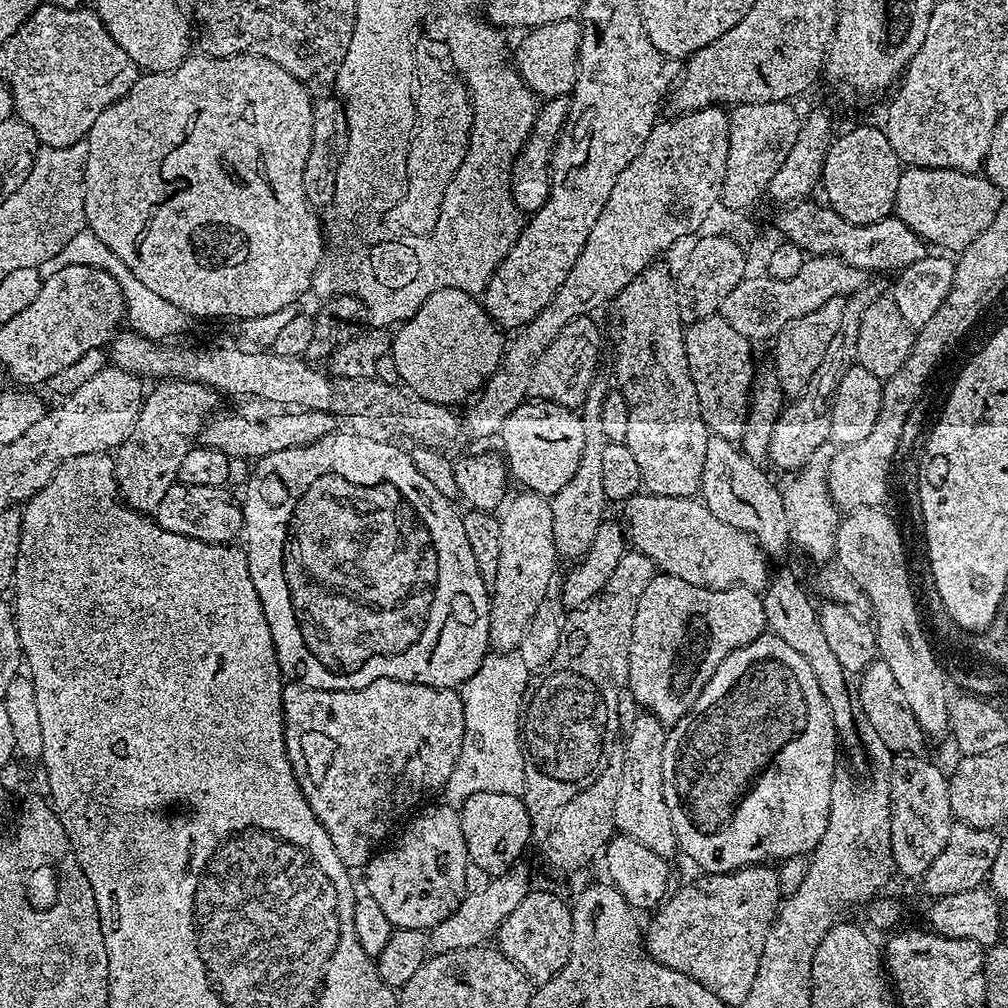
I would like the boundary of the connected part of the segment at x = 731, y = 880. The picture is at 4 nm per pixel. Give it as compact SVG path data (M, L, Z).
M749 866L737 872L704 874L697 884L677 891L646 928L646 947L656 963L702 982L725 1006L743 1006L756 985L768 935L782 907L780 876L772 868Z

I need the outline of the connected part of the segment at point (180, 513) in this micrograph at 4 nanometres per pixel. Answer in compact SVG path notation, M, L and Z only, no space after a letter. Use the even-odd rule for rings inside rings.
M176 483L162 498L158 513L159 523L169 528L174 534L189 536L211 544L231 545L232 540L243 528L246 528L246 512L240 509L240 504L228 493L227 487L194 486L193 484Z

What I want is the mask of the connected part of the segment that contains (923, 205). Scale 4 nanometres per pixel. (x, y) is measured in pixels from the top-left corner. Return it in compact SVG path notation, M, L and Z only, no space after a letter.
M949 173L940 179L924 180L913 189L903 189L898 204L901 221L929 245L936 244L954 252L962 252L986 237L989 239L998 224L1000 194L997 189L988 184L984 186L971 173Z

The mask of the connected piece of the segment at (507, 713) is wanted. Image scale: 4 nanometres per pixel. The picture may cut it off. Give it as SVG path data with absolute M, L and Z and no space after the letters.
M489 654L485 656L480 671L475 672L472 679L463 685L464 749L460 751L456 769L446 789L446 800L451 807L457 810L463 808L466 800L472 794L479 792L514 794L515 796L523 793L528 782L526 749L522 743L522 713L526 708L528 679L530 679L528 666L519 654Z

